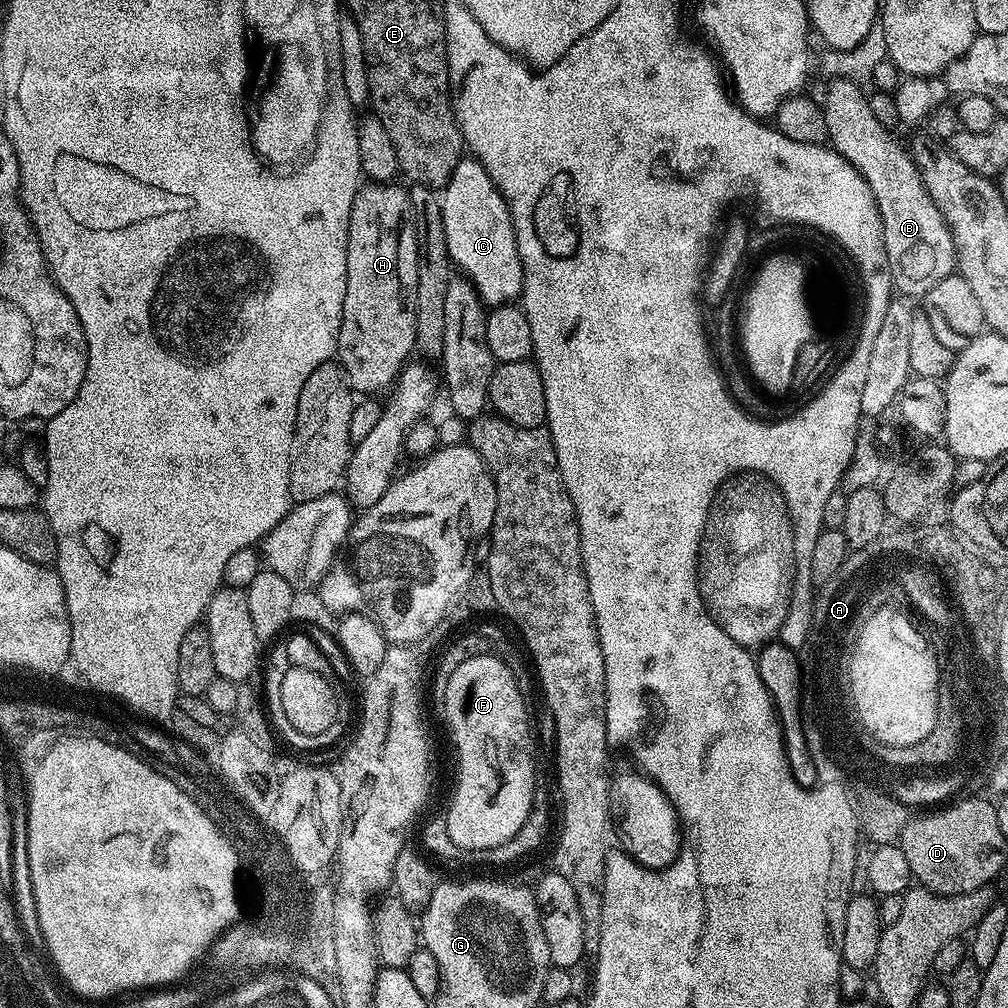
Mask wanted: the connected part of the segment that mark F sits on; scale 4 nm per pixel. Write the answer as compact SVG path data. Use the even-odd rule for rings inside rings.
M467 660L464 668L454 670L446 682L446 692L443 694L442 703L444 703L444 720L447 730L456 731L456 740L458 741L458 767L460 773L456 776L456 793L452 796L452 805L446 810L447 831L455 846L463 848L465 845L487 846L496 844L498 838L507 838L512 836L512 831L520 828L520 819L524 812L528 812L528 757L532 755L531 748L528 747L528 727L524 724L524 708L520 708L520 696L516 696L516 688L512 688L512 676L496 664L496 660Z

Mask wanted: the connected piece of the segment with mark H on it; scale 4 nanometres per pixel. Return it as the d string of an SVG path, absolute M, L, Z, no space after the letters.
M368 182L357 191L348 223L348 253L346 254L346 298L342 306L340 333L336 339L335 355L349 378L349 386L356 394L376 394L379 388L387 389L399 377L405 364L409 363L416 347L416 295L418 294L418 242L416 227L412 221L412 203L408 197L408 188L399 188L396 182Z

